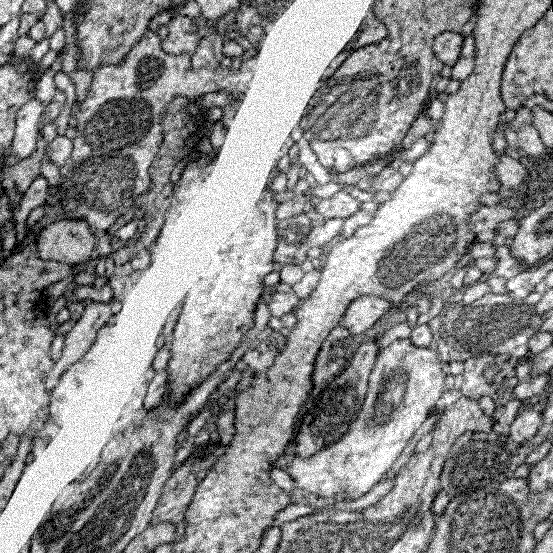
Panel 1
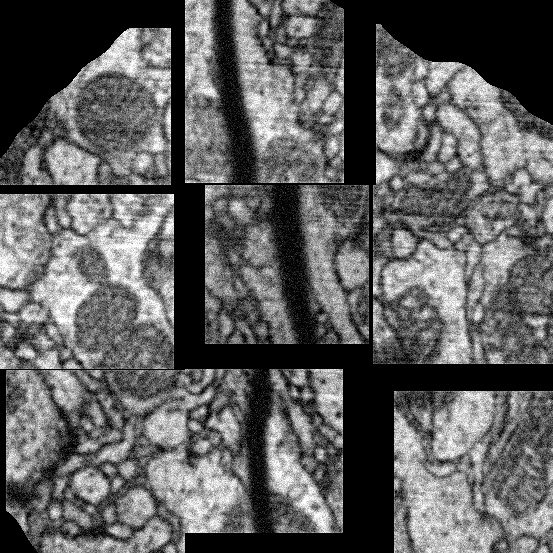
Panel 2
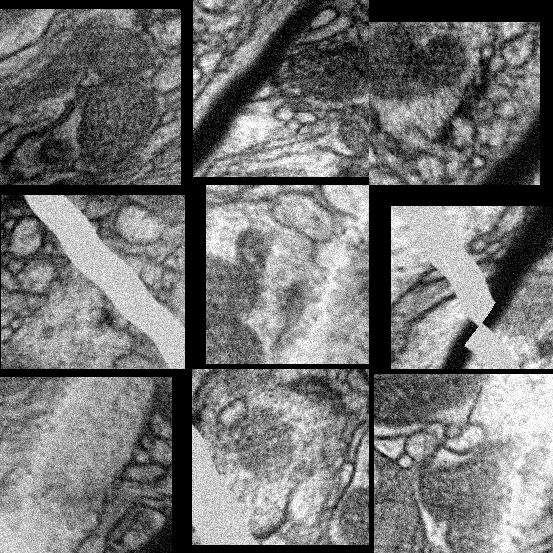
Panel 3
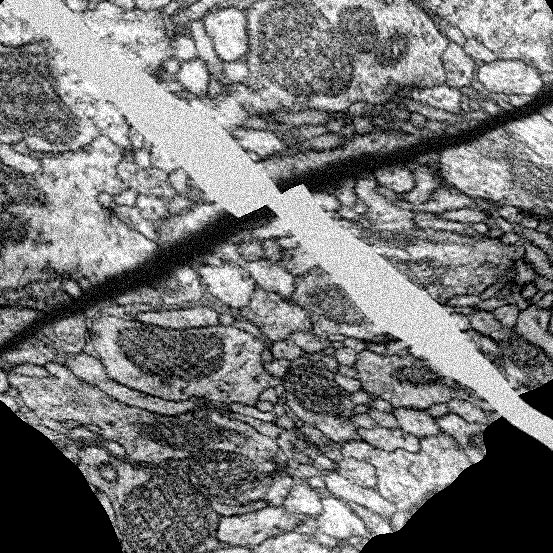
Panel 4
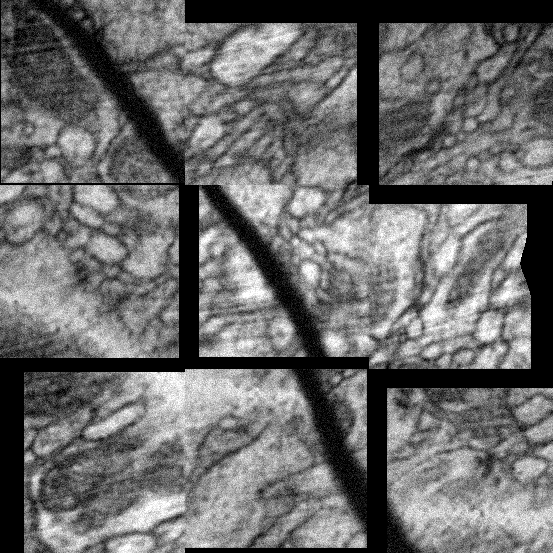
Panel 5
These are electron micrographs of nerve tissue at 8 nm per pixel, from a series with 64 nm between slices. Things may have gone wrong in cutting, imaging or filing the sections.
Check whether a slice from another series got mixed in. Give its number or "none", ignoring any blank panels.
none

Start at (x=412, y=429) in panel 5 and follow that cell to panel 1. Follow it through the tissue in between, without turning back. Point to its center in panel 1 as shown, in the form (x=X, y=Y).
(x=404, y=386)

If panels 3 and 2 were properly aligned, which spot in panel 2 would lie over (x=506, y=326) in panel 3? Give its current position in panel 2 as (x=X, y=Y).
(x=524, y=501)

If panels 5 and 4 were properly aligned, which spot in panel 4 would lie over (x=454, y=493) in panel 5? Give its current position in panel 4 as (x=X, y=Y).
(x=234, y=466)

